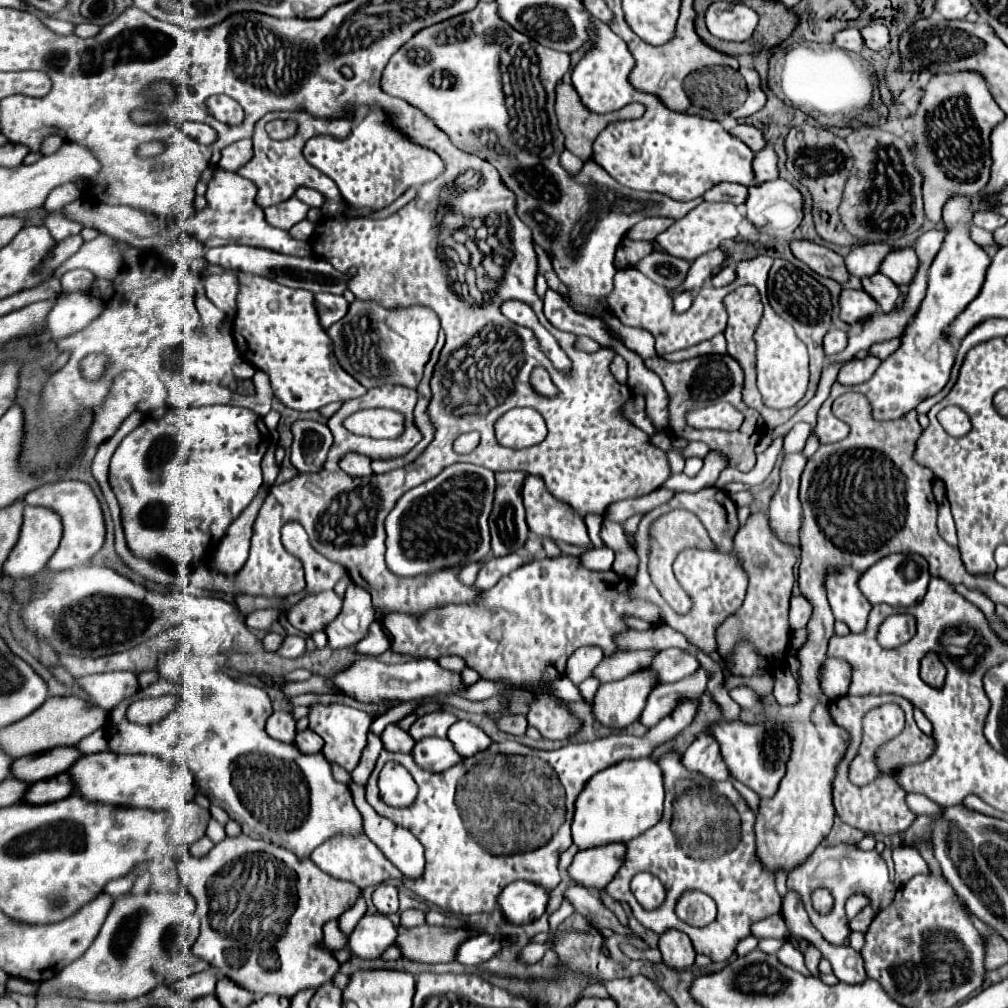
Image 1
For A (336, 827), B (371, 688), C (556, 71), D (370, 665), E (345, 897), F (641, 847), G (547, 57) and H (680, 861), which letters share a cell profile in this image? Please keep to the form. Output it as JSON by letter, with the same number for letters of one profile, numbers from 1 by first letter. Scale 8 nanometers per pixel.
{"A":1,"B":2,"C":3,"D":2,"E":4,"F":5,"G":3,"H":5}

